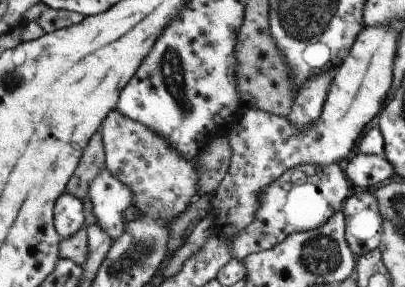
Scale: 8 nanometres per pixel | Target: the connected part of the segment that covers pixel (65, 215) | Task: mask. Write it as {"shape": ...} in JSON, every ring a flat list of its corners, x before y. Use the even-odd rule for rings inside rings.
{"shape":[[66,191,63,192,54,207,54,226,63,240,85,227,84,217,82,201]]}

